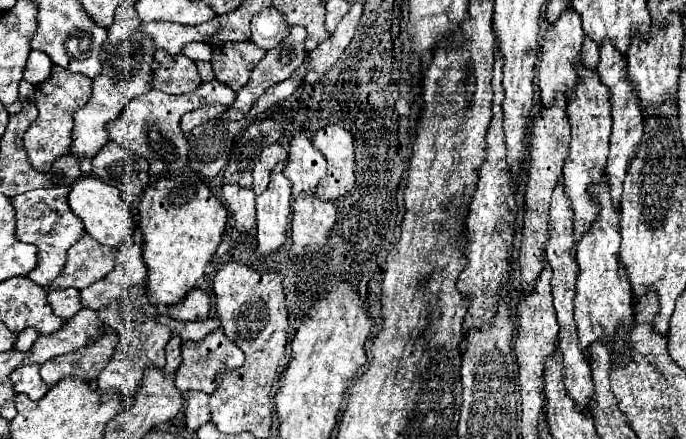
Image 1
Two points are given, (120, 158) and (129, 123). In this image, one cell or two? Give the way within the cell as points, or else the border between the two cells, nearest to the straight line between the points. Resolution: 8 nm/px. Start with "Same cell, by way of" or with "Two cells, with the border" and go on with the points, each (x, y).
Two cells, with the border (110, 140), (115, 141), (116, 144), (135, 153), (135, 155), (144, 157), (149, 164), (148, 172), (151, 179)

